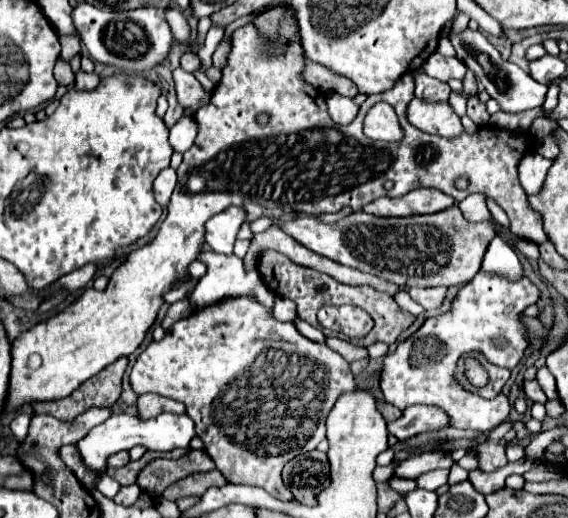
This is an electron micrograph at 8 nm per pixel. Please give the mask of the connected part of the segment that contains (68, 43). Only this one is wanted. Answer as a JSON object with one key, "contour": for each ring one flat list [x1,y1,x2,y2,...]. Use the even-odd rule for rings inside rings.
{"contour":[[59,37,61,41,61,57,69,59,81,53,81,41,77,37]]}

